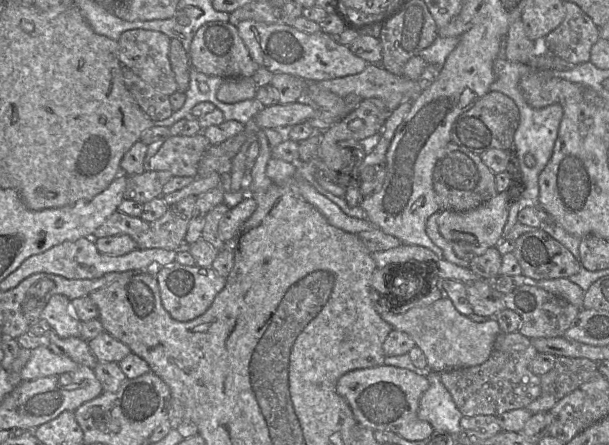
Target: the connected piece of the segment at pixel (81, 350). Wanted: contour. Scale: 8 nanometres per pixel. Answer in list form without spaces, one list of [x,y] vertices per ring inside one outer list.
[[[50,329],[45,334],[50,340],[49,348],[53,353],[66,356],[91,369],[95,368],[98,361],[91,352],[88,341],[80,337],[60,338]]]

